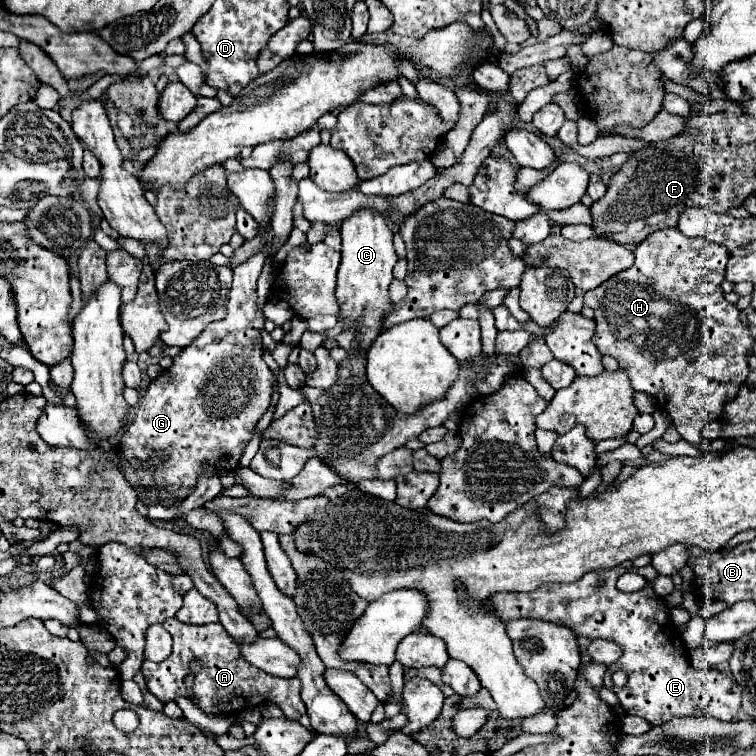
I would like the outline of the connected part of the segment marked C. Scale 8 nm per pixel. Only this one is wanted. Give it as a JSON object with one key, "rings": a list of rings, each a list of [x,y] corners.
{"rings":[[[374,208],[356,210],[356,214],[340,222],[338,228],[342,234],[342,262],[338,268],[336,298],[340,302],[340,314],[348,316],[348,322],[344,324],[344,332],[336,338],[336,342],[348,352],[348,358],[338,368],[338,384],[332,390],[326,390],[330,404],[322,406],[324,414],[322,422],[316,426],[318,440],[314,448],[318,450],[318,458],[340,472],[346,482],[358,482],[376,478],[374,462],[380,456],[404,446],[404,442],[416,438],[428,428],[442,426],[452,412],[464,410],[464,406],[478,396],[476,380],[488,374],[490,356],[480,354],[462,364],[458,378],[452,382],[444,398],[422,406],[418,412],[402,414],[392,408],[366,380],[366,350],[382,330],[380,322],[384,312],[392,308],[388,286],[392,282],[392,268],[398,262],[392,246],[392,230],[388,226],[388,220]]]}

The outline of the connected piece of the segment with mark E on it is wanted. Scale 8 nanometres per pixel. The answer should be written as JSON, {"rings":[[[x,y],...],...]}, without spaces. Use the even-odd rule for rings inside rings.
{"rings":[[[644,566],[638,572],[648,584],[638,592],[620,592],[616,588],[618,576],[628,568],[596,570],[582,576],[572,584],[542,584],[532,592],[502,592],[492,594],[482,608],[498,614],[498,620],[508,622],[514,618],[538,618],[552,624],[568,626],[576,636],[604,638],[616,642],[622,650],[618,662],[614,662],[606,676],[604,686],[616,692],[620,706],[626,714],[644,718],[650,726],[660,726],[674,716],[712,716],[718,720],[734,720],[740,712],[742,692],[740,686],[720,670],[696,670],[690,666],[690,658],[682,640],[682,634],[674,630],[670,620],[670,608],[666,600],[654,594],[650,582],[658,576],[652,566]],[[604,574],[606,584],[598,586],[598,578]],[[620,668],[628,676],[626,688],[612,684],[612,670]]]}

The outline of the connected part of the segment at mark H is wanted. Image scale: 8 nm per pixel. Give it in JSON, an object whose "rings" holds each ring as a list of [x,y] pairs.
{"rings":[[[664,228],[652,232],[634,250],[636,262],[632,268],[618,272],[604,284],[584,294],[584,306],[594,310],[596,334],[594,346],[600,354],[616,358],[630,376],[632,388],[636,392],[646,392],[656,396],[660,408],[668,412],[672,424],[692,446],[704,442],[702,430],[720,420],[724,404],[736,396],[742,378],[734,376],[734,368],[748,368],[748,354],[752,352],[754,338],[746,326],[740,326],[740,310],[724,298],[720,288],[726,272],[728,250],[722,244],[712,244],[704,238],[688,238],[678,228]]]}

